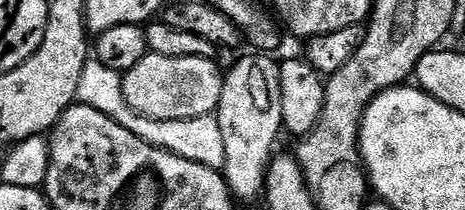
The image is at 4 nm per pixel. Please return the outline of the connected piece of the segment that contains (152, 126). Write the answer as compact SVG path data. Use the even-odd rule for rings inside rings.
M96 58L87 59L83 72L80 74L80 86L78 87L77 103L87 104L100 114L112 118L120 126L132 130L136 138L148 142L157 148L168 150L180 158L188 158L188 162L200 162L200 166L217 168L222 170L225 166L224 141L220 134L217 115L201 116L200 118L184 118L183 120L157 120L148 118L132 106L124 98L124 86L122 85L123 73L116 70L108 70Z

